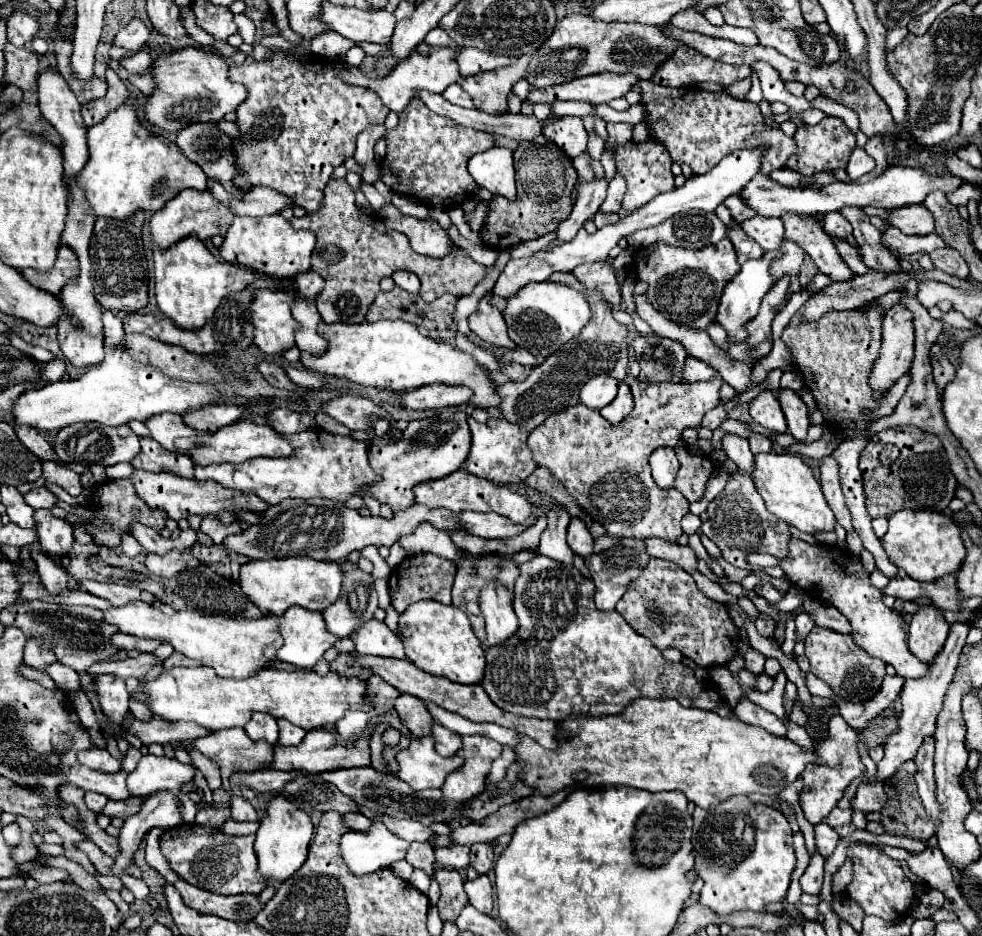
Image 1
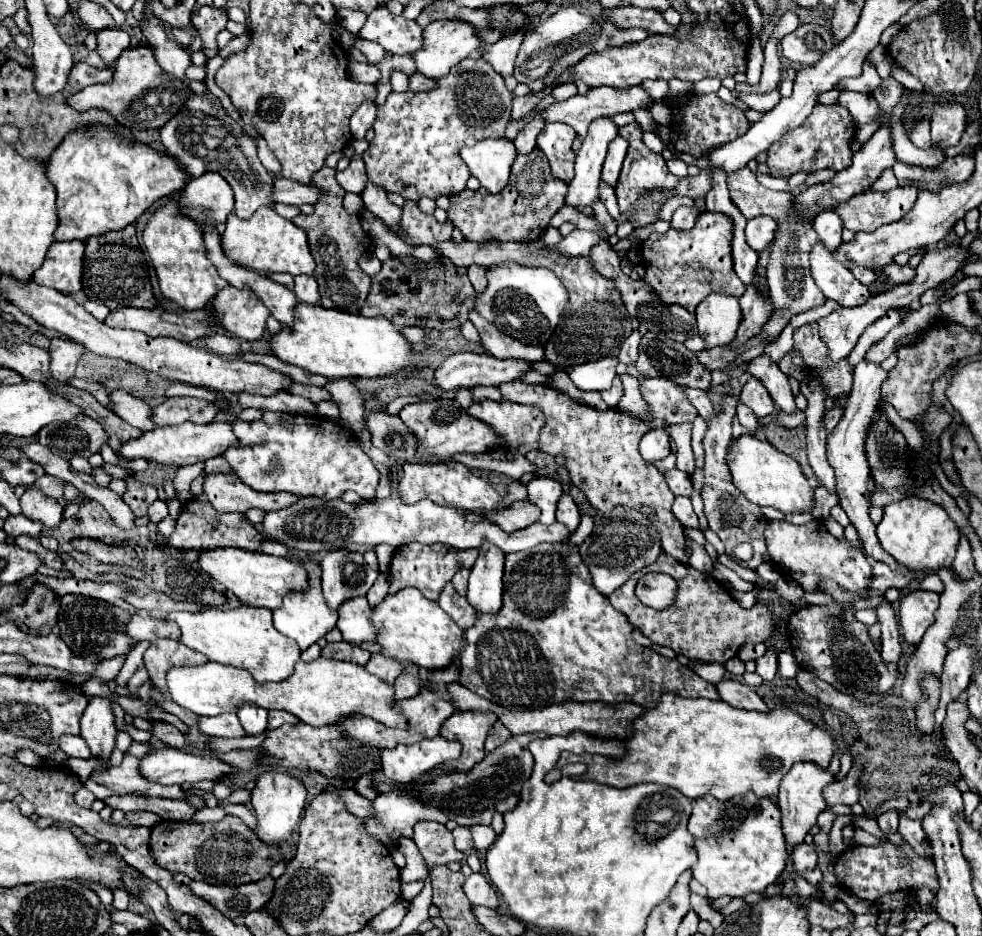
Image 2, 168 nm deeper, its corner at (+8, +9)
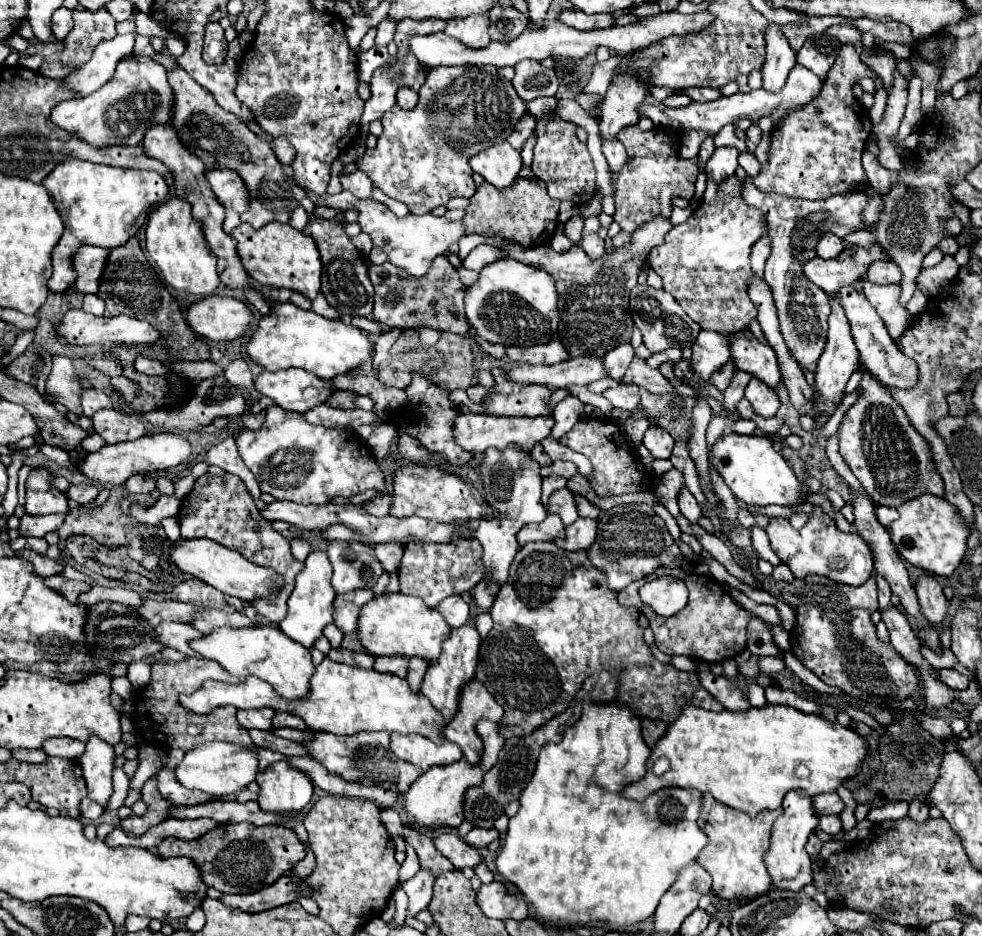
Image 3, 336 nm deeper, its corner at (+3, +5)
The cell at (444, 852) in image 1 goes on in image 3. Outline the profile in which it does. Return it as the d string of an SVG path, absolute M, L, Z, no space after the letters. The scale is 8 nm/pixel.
M473 828L473 830L469 830L469 834L465 836L467 844L471 844L473 848L485 848L489 842L493 842L493 840L497 840L497 838L499 838L499 834L497 834L495 828L491 828L491 830Z

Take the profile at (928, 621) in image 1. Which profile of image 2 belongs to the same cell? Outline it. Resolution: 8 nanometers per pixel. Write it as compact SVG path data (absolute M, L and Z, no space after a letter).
M912 590L900 602L900 626L908 644L918 644L928 626L934 622L940 594L928 590Z

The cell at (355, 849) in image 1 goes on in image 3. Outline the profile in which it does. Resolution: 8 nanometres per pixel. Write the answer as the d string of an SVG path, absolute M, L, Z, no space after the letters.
M481 720L477 724L477 732L483 736L483 742L485 742L483 758L477 766L469 766L469 762L463 758L449 766L433 766L423 776L419 776L411 784L411 788L401 796L401 812L407 822L417 826L419 832L433 834L437 828L457 828L463 822L461 802L463 802L465 790L469 786L479 786L483 782L483 774L497 762L497 754L503 748L503 736L499 734L499 724Z

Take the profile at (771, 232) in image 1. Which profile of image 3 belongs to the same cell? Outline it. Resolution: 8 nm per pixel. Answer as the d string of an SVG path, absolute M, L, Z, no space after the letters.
M767 236L759 238L753 248L751 248L751 268L753 272L757 274L763 274L763 268L765 268L765 262L769 258L769 250L771 250L771 240Z

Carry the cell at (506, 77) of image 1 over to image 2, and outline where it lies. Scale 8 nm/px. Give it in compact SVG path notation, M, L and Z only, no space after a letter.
M466 58L464 62L452 66L450 74L440 80L434 80L436 88L430 92L390 92L386 102L378 108L374 122L374 140L370 148L364 152L368 180L382 186L386 192L400 194L404 200L418 202L420 198L452 196L466 188L470 178L470 170L460 158L460 148L474 146L482 138L502 138L506 124L510 122L512 110L512 92L504 86L502 76L492 68L484 58Z

